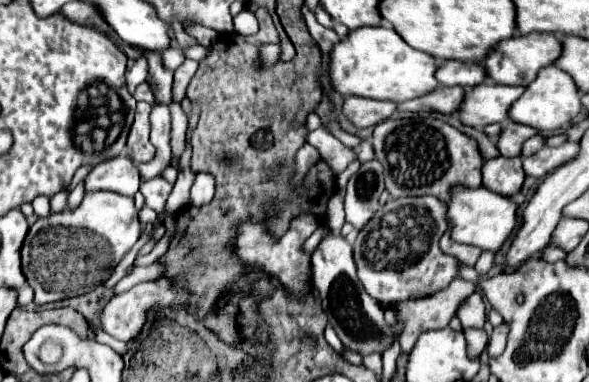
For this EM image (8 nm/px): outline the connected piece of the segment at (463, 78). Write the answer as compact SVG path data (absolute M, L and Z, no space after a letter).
M444 61L436 67L436 79L440 85L460 85L468 89L482 83L486 73L474 61Z

